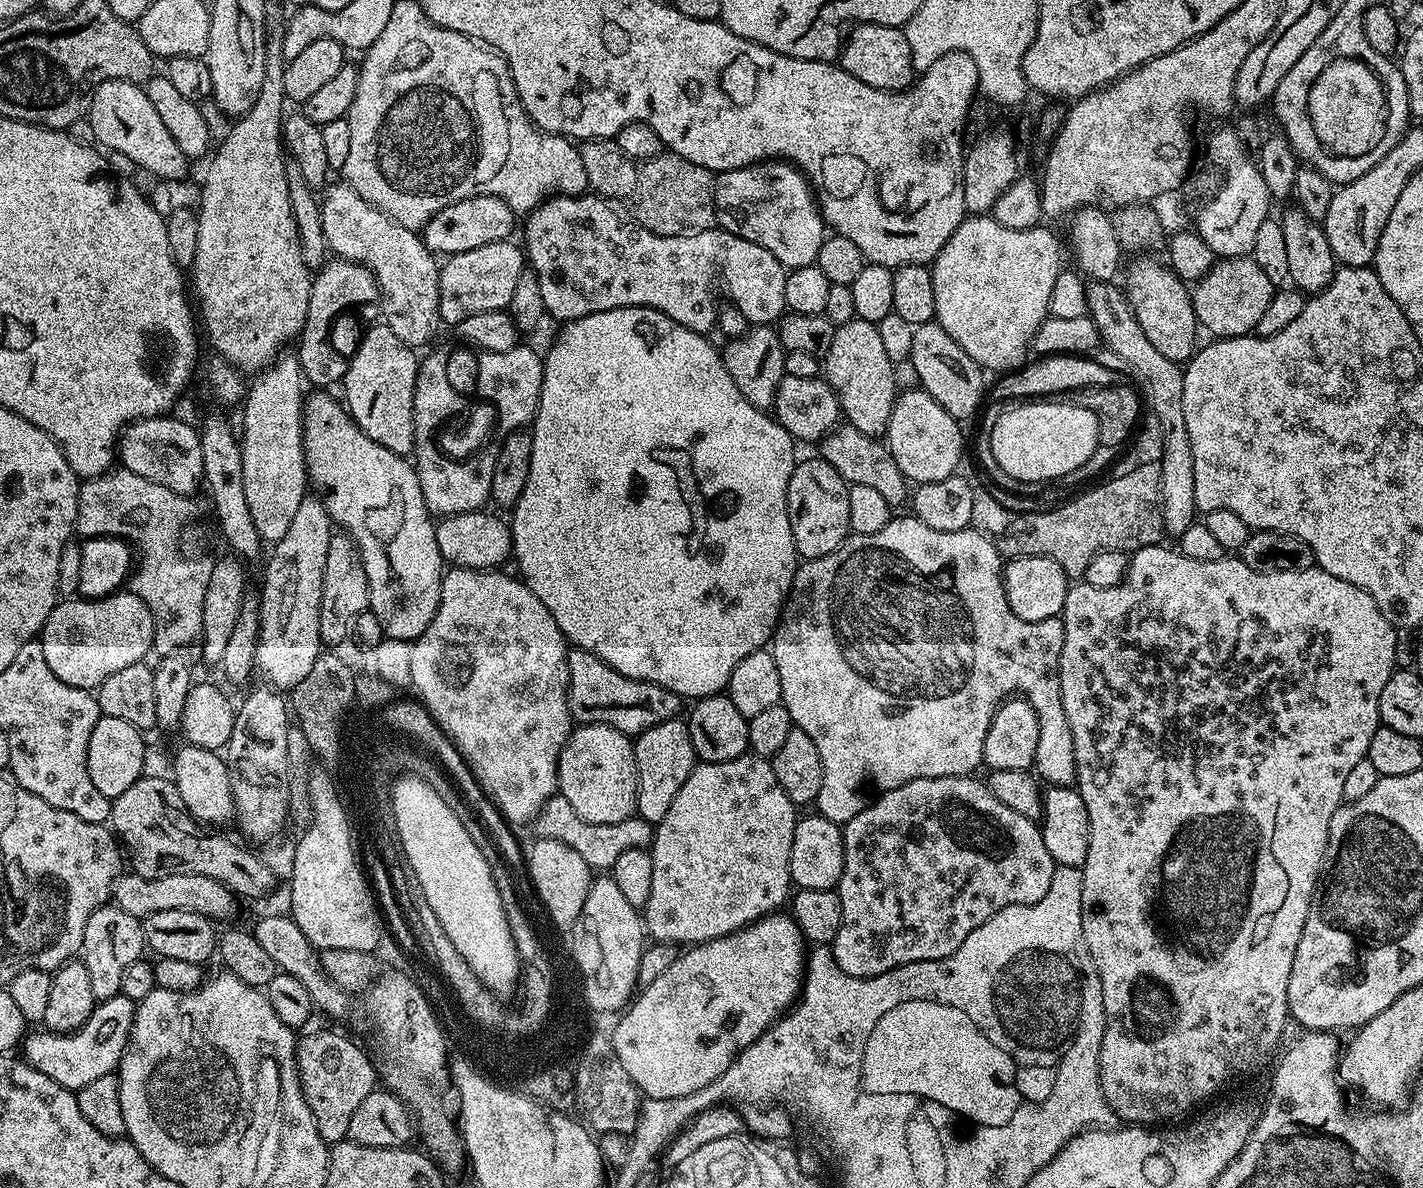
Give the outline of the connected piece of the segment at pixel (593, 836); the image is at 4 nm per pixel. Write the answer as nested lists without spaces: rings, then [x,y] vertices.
[[[559,794],[551,796],[544,803],[544,809],[535,818],[534,827],[537,837],[562,842],[570,846],[570,850],[578,850],[578,854],[582,854],[582,862],[586,862],[593,870],[610,870],[614,861],[626,850],[648,848],[654,835],[653,825],[646,823],[636,814],[622,822],[586,822],[586,818],[582,818],[582,814],[578,814],[578,810],[574,810],[574,806],[570,806],[570,802],[566,802],[566,798]]]

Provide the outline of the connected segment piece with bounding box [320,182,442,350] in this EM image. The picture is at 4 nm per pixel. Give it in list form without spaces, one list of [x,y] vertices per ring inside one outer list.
[[[329,183],[323,189],[320,200],[322,230],[328,243],[328,251],[336,258],[347,254],[356,263],[364,265],[372,272],[372,276],[380,288],[378,308],[384,311],[383,323],[388,324],[390,330],[394,330],[394,334],[398,334],[398,338],[402,338],[402,342],[406,342],[413,350],[420,350],[420,347],[430,343],[435,338],[436,331],[442,328],[438,310],[440,264],[437,257],[426,247],[423,239],[413,229],[396,223],[379,208],[367,204],[348,183],[339,183]]]

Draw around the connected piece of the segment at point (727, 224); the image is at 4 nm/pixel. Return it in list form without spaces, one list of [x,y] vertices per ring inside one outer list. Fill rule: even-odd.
[[[769,160],[719,173],[712,185],[712,197],[720,228],[770,250],[785,269],[815,263],[826,225],[814,189],[796,165]]]

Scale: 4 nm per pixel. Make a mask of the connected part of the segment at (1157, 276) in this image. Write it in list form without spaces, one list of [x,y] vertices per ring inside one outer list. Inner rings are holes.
[[[1144,254],[1133,259],[1133,264],[1129,268],[1127,265],[1126,295],[1138,318],[1138,326],[1142,326],[1142,330],[1146,330],[1146,338],[1150,338],[1150,342],[1155,348],[1165,358],[1177,362],[1187,362],[1192,359],[1192,353],[1198,348],[1198,343],[1196,344],[1198,321],[1194,314],[1190,288],[1167,263],[1159,264],[1156,260],[1159,259]]]

